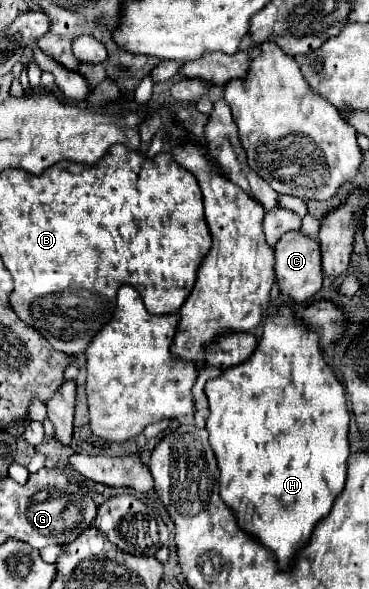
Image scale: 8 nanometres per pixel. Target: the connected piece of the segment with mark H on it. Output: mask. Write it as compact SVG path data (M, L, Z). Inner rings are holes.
M279 307L277 315L272 318L275 325L287 327L287 329L273 329L273 335L263 335L255 353L251 355L251 359L247 359L245 363L231 367L227 371L223 371L217 379L207 381L205 385L205 395L209 399L209 417L207 417L207 425L205 429L209 431L209 445L215 451L217 457L217 465L221 471L219 477L219 485L221 485L221 499L227 503L227 507L231 507L233 515L237 515L237 523L239 527L243 527L243 531L247 531L249 535L255 535L255 539L259 539L259 543L263 543L263 547L271 549L273 555L279 559L279 569L287 569L291 567L293 559L295 559L295 551L299 551L299 547L307 545L307 539L311 537L311 531L315 529L315 525L325 519L333 507L335 497L343 491L345 487L345 475L347 475L347 457L349 457L349 439L347 439L347 431L349 431L349 407L347 407L347 397L345 397L345 387L339 383L339 379L335 377L335 373L331 371L331 367L325 363L321 351L319 351L319 341L315 333L309 333L307 327L295 319L293 311L289 307Z

